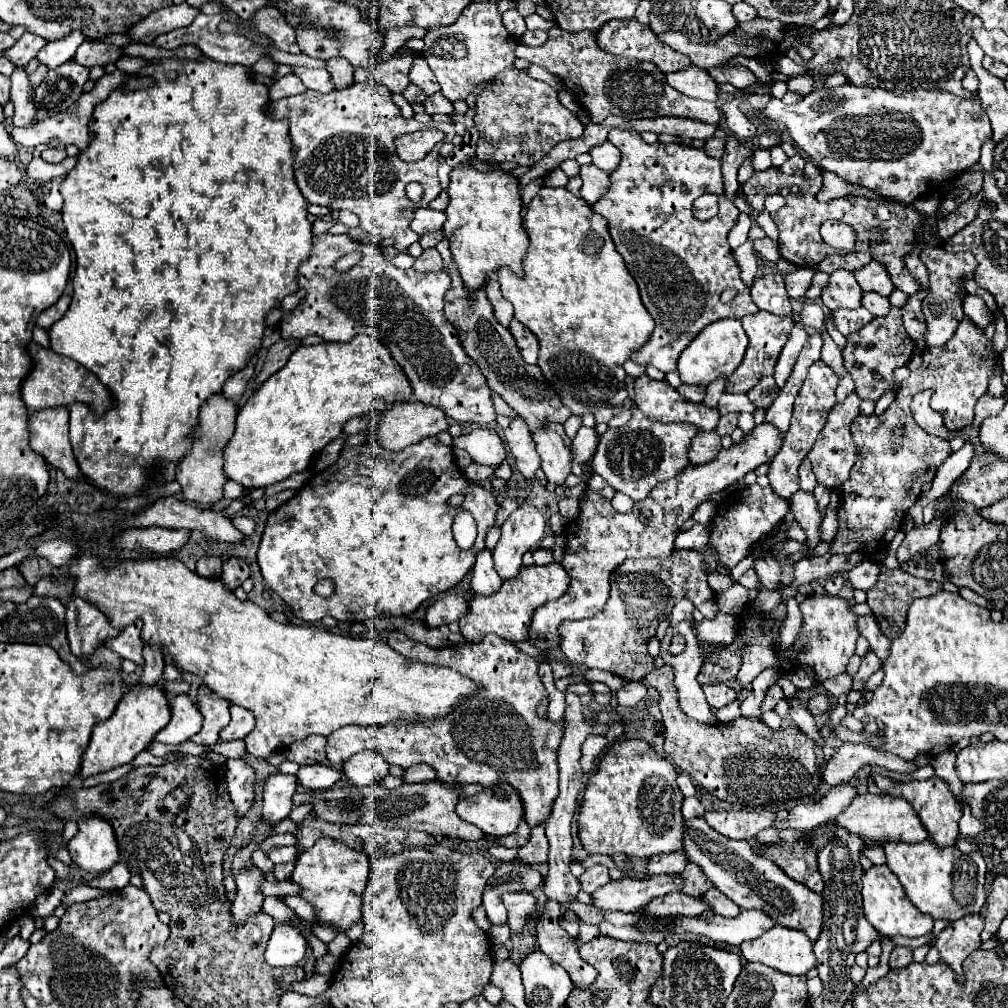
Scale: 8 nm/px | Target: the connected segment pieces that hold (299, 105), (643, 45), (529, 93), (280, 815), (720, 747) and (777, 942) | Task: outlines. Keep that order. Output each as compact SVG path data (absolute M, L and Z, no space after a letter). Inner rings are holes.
M374 79L368 83L354 83L346 89L334 89L326 95L306 91L302 95L274 101L270 107L274 119L286 117L290 121L296 183L310 203L356 213L360 227L368 235L396 239L398 251L406 251L414 241L420 241L420 235L410 229L410 223L414 211L418 207L428 207L428 203L442 191L436 175L440 145L416 163L398 159L392 145L396 137L420 129L440 129L444 133L444 143L448 143L456 135L452 123L418 123L400 117L400 109L392 103L392 93ZM412 181L424 187L420 203L412 203L406 197L406 185Z
M612 19L612 21L608 21L606 25L602 25L598 29L596 43L602 51L606 51L610 55L620 55L620 57L624 55L624 57L632 57L632 59L648 59L654 65L658 65L658 69L664 73L680 71L680 69L690 65L690 59L686 55L680 55L674 49L670 49L666 43L662 43L658 39L658 35L652 33L652 29L648 29L648 25L642 25L636 19Z
M506 69L504 83L490 81L482 93L476 95L478 111L474 125L478 127L478 151L476 155L488 163L516 163L530 167L540 161L556 143L576 139L582 135L584 125L566 107L560 105L556 91L532 79L526 71Z
M274 773L266 779L264 783L264 819L278 823L286 819L292 811L292 795L296 791L296 777L294 775L284 775L284 773Z
M658 667L644 677L658 691L658 705L664 721L664 751L680 771L722 801L738 801L748 807L782 805L812 795L820 783L824 763L822 747L794 727L770 729L760 719L738 717L730 723L698 723L676 705L672 669Z
M774 925L758 939L744 941L740 951L746 961L758 961L788 975L802 975L802 971L808 971L816 963L812 941L800 931L780 925Z

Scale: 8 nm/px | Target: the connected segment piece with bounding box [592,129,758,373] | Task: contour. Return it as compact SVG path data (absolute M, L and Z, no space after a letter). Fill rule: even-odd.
M612 129L608 133L608 141L616 145L622 153L620 165L610 173L610 189L604 197L600 197L592 209L608 221L608 233L616 245L616 251L622 255L630 275L638 283L642 303L646 305L648 313L656 321L656 329L650 341L632 353L632 361L640 365L652 365L664 373L676 369L678 357L688 347L688 343L710 323L726 317L742 319L744 315L756 313L756 305L748 297L748 287L740 279L740 267L732 257L728 247L728 233L736 225L740 211L736 205L724 197L724 183L722 183L722 161L706 155L704 149L678 145L678 143L646 143L640 133ZM716 193L718 195L718 215L712 221L696 221L692 215L692 203L704 195ZM724 289L736 289L738 295L730 303L722 303L720 295Z

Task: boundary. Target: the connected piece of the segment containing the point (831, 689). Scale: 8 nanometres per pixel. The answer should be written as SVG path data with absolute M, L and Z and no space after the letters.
M842 673L842 675L838 675L838 677L826 679L826 681L822 683L822 687L824 687L824 691L826 691L828 695L840 697L840 695L844 695L844 693L850 691L850 687L852 687L850 681L852 681L850 675L848 675L848 673Z

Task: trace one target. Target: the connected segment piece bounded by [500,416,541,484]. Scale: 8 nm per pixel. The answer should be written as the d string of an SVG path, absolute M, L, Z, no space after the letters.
M518 416L500 433L500 437L510 447L516 461L516 469L529 484L530 480L535 478L536 471L541 468L541 459L535 451L525 421Z

